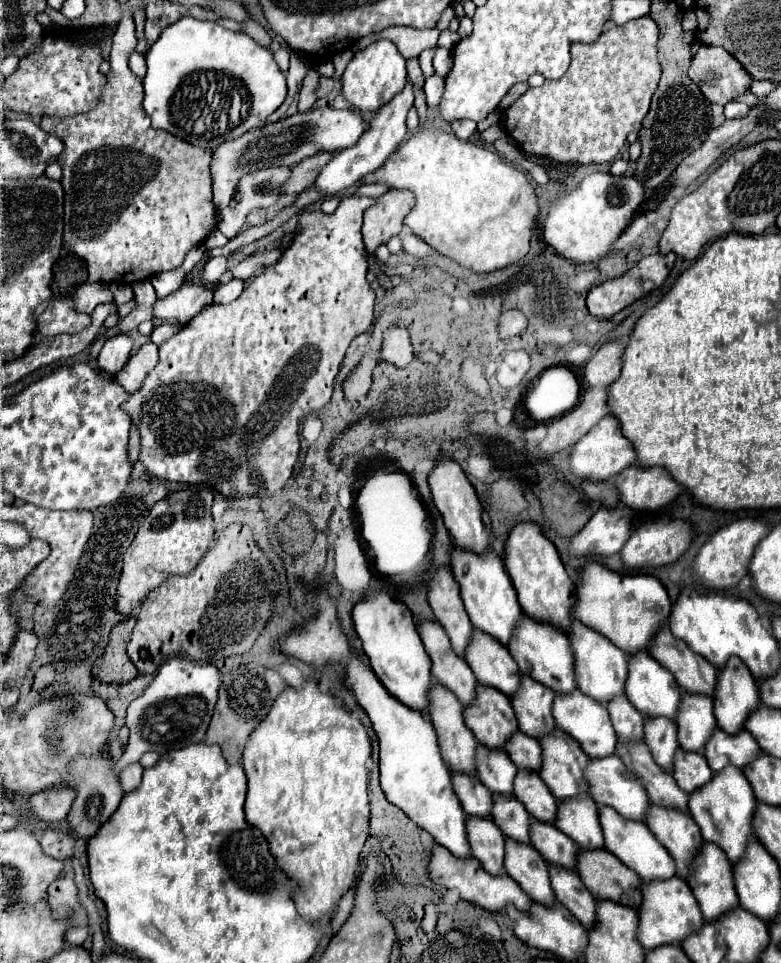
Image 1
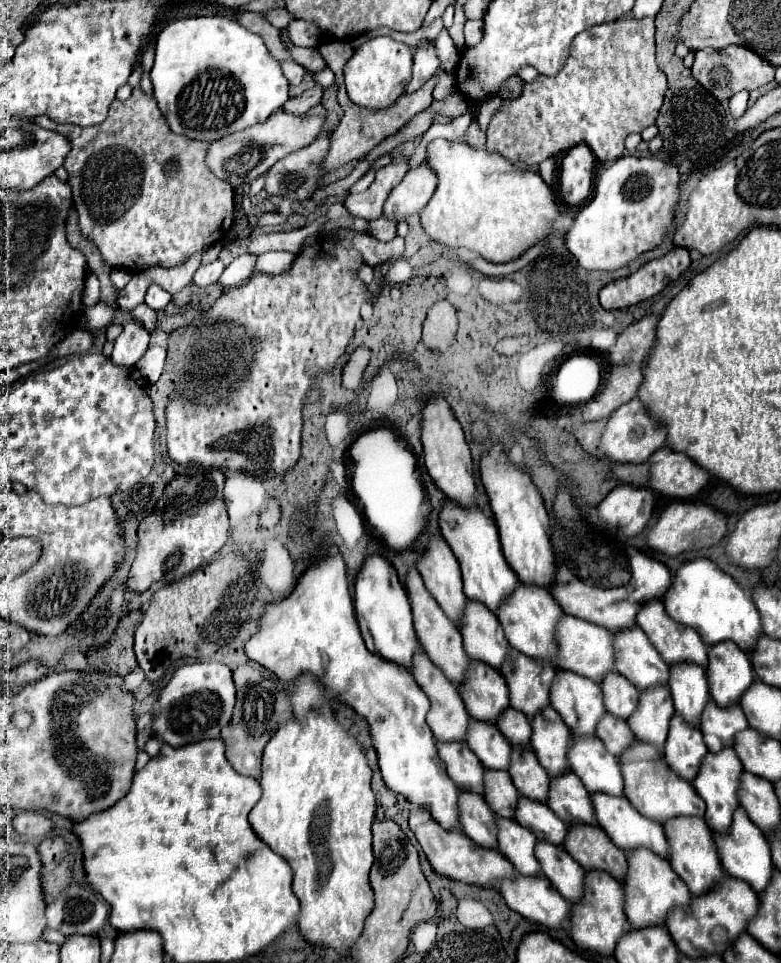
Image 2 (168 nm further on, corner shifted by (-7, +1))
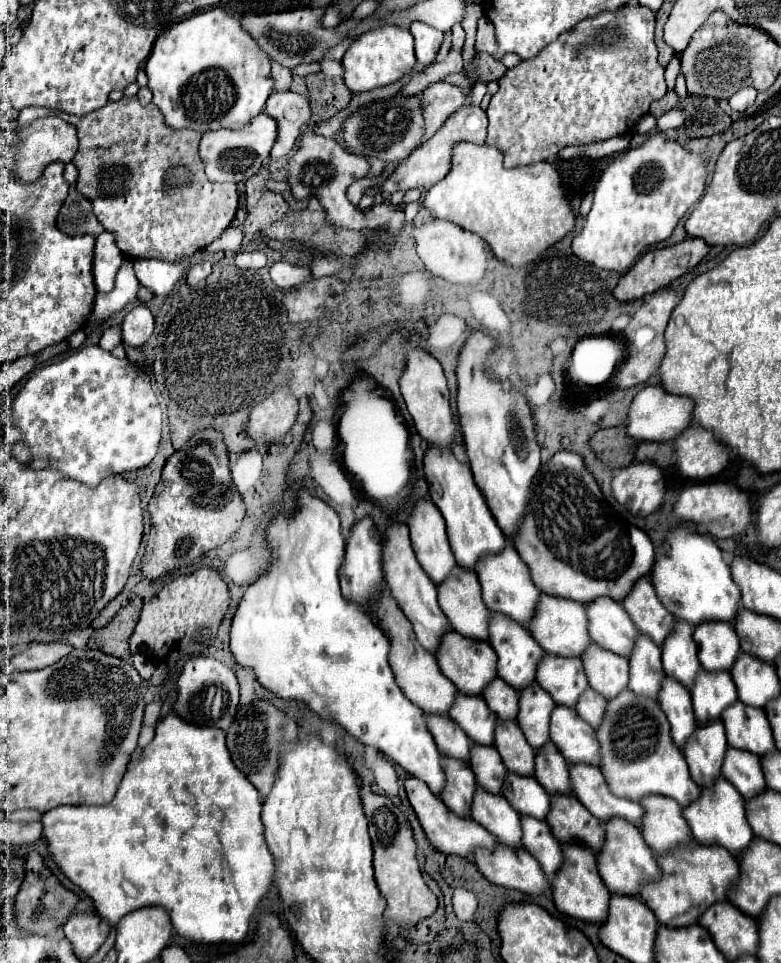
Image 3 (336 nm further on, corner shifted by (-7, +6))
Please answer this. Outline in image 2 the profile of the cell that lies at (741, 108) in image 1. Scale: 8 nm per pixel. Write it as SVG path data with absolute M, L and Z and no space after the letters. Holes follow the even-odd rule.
M740 91L740 93L732 95L732 99L730 99L730 111L732 111L734 119L740 119L746 109L748 109L748 91Z

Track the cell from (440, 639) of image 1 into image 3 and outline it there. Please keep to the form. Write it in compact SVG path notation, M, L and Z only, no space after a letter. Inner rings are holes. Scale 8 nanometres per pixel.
M392 524L388 528L388 532L386 532L386 540L384 540L384 572L386 572L386 582L388 582L390 594L398 602L404 616L412 622L418 642L430 654L436 654L440 644L442 644L442 638L448 632L452 632L452 626L450 626L446 614L442 612L442 608L438 606L436 584L426 576L426 572L422 570L422 566L418 564L418 560L414 556L414 550L410 546L410 538L408 538L408 526L404 526L404 524Z

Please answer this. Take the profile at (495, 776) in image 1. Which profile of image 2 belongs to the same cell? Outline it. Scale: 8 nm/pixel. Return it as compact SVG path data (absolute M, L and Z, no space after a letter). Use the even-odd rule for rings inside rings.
M470 719L466 743L486 769L506 771L510 767L510 743L494 723L478 723L476 719Z

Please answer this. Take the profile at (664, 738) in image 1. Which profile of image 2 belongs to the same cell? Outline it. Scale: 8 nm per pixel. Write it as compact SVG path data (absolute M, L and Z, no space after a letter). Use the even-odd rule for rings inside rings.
M658 685L640 693L638 707L630 715L628 725L638 739L662 747L666 743L672 715L674 715L674 705L670 689L666 685Z

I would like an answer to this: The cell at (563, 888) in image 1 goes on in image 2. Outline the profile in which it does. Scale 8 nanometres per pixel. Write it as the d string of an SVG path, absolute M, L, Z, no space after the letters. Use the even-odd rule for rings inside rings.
M538 841L534 847L534 855L538 855L538 863L544 871L544 875L554 883L554 887L560 891L560 895L576 903L582 899L584 893L584 869L562 851L562 847L554 847L552 843Z

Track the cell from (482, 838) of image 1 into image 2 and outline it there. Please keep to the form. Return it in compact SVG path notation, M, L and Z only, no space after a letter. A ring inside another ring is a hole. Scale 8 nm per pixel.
M460 791L458 795L458 821L462 831L478 845L494 849L496 841L496 821L494 813L486 805L484 797L472 791Z

